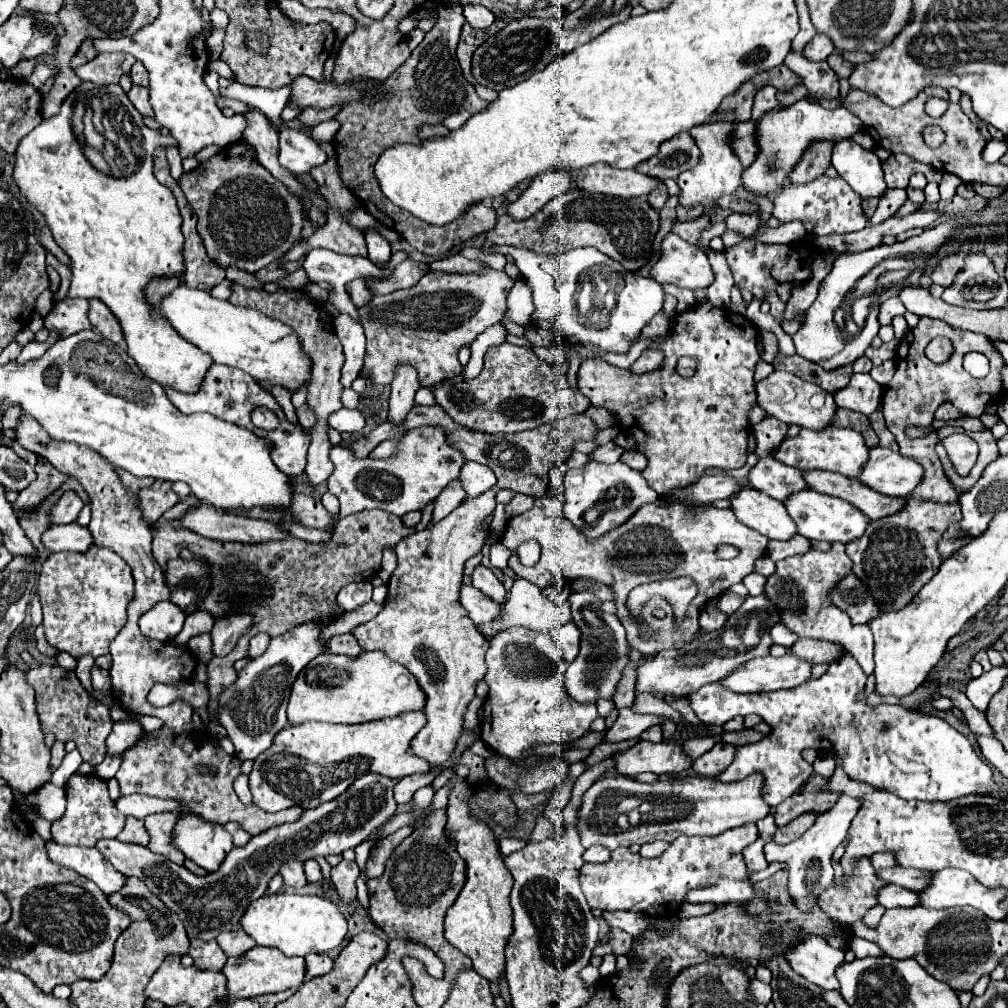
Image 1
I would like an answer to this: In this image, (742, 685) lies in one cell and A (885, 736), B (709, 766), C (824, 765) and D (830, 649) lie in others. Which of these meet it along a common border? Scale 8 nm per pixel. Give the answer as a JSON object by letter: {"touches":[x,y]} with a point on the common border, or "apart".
{"A":{"touches":[760,691]},"B":"apart","C":"apart","D":{"touches":[799,658]}}

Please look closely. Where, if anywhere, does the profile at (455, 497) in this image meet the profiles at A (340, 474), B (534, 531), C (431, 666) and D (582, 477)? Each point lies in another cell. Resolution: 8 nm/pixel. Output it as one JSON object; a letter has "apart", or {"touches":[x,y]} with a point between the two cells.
{"A":{"touches":[444,487]},"B":"apart","C":{"touches":[448,513]},"D":"apart"}

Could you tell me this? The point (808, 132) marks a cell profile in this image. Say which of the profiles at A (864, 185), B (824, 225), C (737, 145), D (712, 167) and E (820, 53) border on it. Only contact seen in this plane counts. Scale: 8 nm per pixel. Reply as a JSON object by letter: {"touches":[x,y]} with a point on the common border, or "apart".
{"A":{"touches":[841,140]},"B":{"touches":[780,189]},"C":{"touches":[756,145]},"D":{"touches":[740,177]},"E":"apart"}

